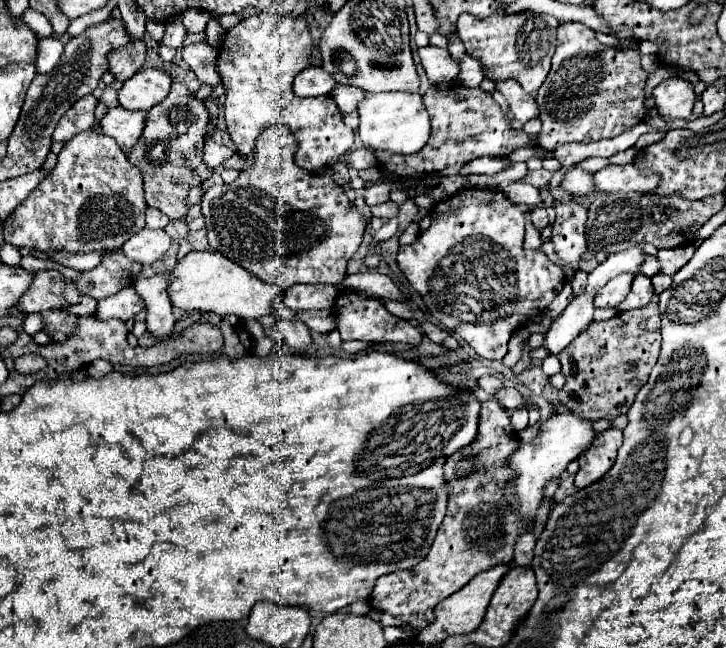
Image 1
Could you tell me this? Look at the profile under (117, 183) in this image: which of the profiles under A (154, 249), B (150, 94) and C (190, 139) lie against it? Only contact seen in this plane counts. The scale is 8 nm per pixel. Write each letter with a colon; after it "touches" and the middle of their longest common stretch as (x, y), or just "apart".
A: touches (131, 235)
B: apart
C: touches (141, 177)

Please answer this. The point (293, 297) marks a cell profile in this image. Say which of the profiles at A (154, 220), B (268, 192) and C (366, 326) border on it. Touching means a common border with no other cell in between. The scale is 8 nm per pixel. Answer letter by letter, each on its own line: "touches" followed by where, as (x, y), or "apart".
A: apart
B: touches (309, 284)
C: touches (334, 300)

